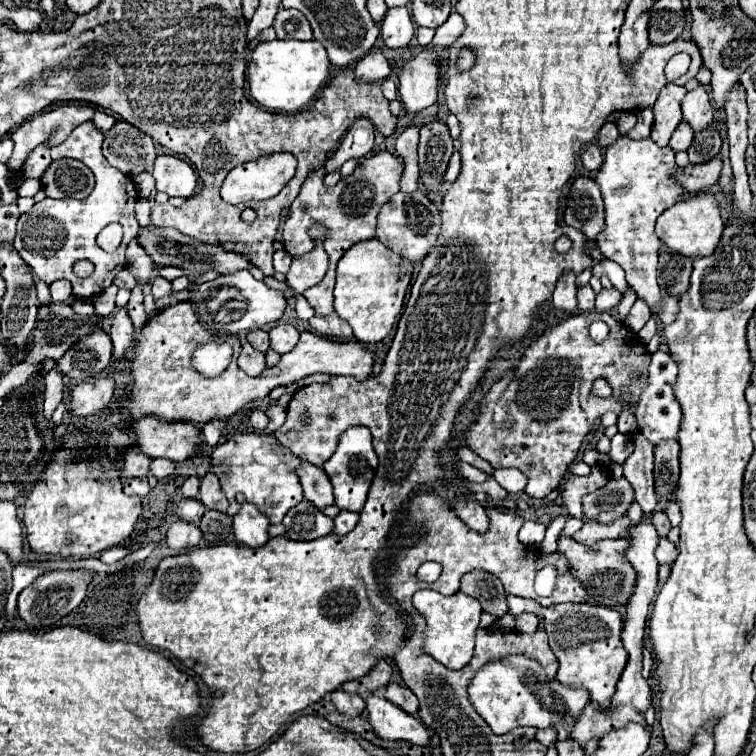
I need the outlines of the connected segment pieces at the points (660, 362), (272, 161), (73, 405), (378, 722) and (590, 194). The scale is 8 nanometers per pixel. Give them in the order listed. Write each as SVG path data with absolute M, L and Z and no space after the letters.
M656 350L652 354L650 366L648 366L648 386L644 388L644 392L640 394L640 400L636 404L638 428L652 444L658 444L660 440L668 440L668 438L678 438L678 426L680 426L682 410L680 410L680 404L674 396L676 374L678 374L678 368L672 362L670 354L662 352L662 350Z
M288 152L262 156L258 160L236 166L222 184L222 200L228 204L240 204L248 200L265 200L277 195L296 172L296 158Z
M92 378L80 384L74 384L74 388L68 390L70 412L82 418L106 412L112 402L114 386L116 386L114 378Z
M372 694L366 700L366 708L370 714L370 724L380 738L404 740L404 742L410 742L416 746L430 748L428 728L420 720L416 720L414 716L396 708L392 702L384 700L382 696Z
M578 176L574 180L564 208L564 222L580 230L590 240L596 240L604 228L604 204L598 184L588 176Z

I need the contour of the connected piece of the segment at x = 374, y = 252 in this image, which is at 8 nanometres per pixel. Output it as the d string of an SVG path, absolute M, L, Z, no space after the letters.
M378 238L358 242L338 262L334 310L352 326L356 340L366 344L380 342L390 334L394 322L400 316L410 278L412 264L408 260L400 260L400 256L386 248Z

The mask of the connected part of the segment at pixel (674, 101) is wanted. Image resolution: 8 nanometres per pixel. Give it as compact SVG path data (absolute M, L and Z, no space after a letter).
M668 84L668 86L662 88L656 104L652 106L652 110L654 110L654 128L652 128L650 138L656 144L668 146L668 140L670 140L672 132L682 122L680 102L682 102L684 94L686 94L686 88L684 86Z

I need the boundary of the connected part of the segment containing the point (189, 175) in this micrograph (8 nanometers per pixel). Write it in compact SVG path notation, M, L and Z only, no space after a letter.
M160 154L154 160L152 176L156 180L158 192L166 192L168 196L182 196L182 198L190 198L198 182L196 172L188 162L166 154Z

